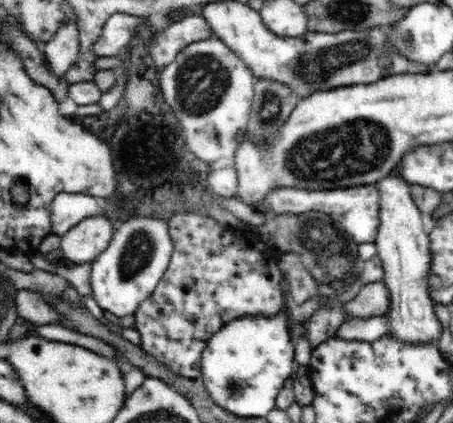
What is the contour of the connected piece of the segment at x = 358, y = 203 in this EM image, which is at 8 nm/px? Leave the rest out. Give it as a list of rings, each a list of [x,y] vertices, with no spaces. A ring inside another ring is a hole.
[[[366,184],[359,187],[348,187],[332,191],[308,191],[294,187],[274,188],[255,208],[261,211],[271,211],[276,214],[284,214],[286,212],[300,214],[310,210],[323,211],[340,222],[342,229],[357,244],[374,243],[380,227],[379,195],[376,184]]]

